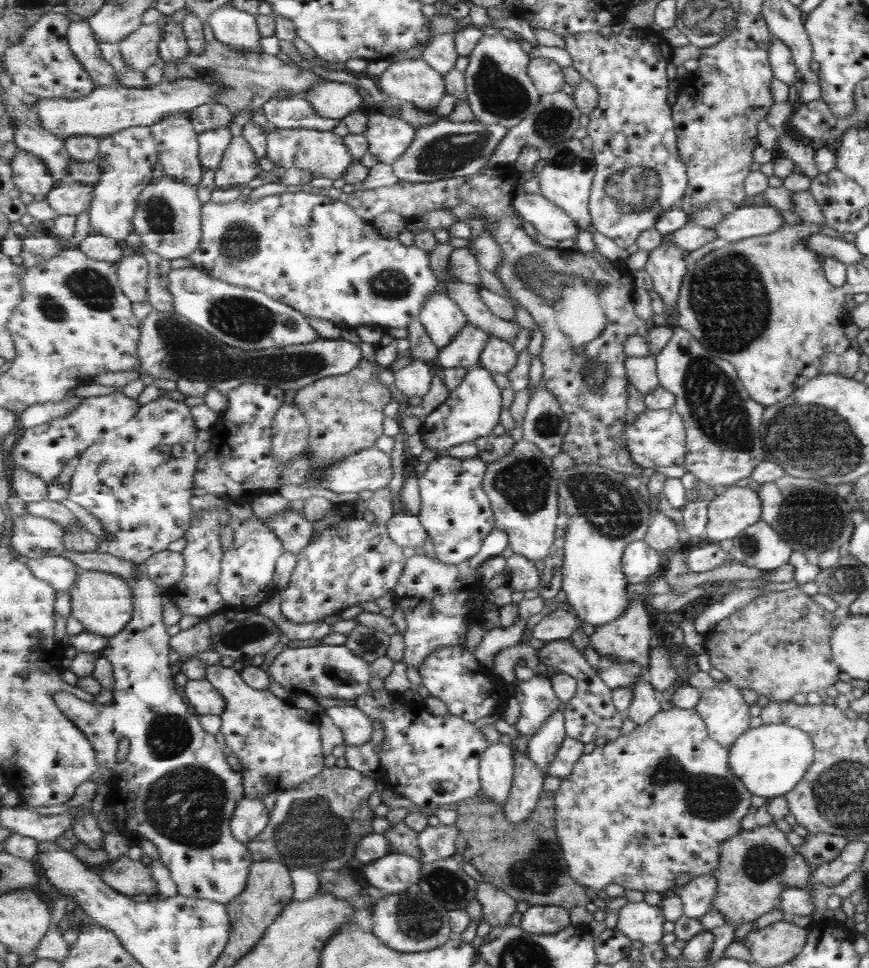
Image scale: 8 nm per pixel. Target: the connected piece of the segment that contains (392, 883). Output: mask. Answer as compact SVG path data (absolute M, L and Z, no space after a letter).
M389 853L373 862L364 864L368 885L386 894L399 894L419 884L423 862L403 853Z

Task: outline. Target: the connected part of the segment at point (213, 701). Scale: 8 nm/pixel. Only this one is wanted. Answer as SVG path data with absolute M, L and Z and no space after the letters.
M206 678L186 682L184 696L197 714L214 714L220 717L226 707L225 697Z

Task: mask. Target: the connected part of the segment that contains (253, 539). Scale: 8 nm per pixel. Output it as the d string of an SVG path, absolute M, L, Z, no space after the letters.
M256 516L238 526L234 533L234 544L224 553L222 576L218 584L219 592L228 606L253 609L277 591L275 564L279 556L286 552L277 536L267 521L260 521Z

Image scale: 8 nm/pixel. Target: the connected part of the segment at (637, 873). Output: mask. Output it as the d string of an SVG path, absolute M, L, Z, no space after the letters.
M672 706L668 710L659 711L649 722L638 727L627 735L622 735L607 745L597 745L590 754L583 757L575 766L575 772L569 778L563 779L561 788L556 790L556 830L562 844L565 858L568 864L567 870L573 880L577 880L583 887L598 892L603 891L609 884L619 884L625 889L640 890L641 892L658 892L673 890L676 878L679 874L691 874L705 876L711 874L717 868L718 850L726 838L734 837L739 833L739 820L747 814L751 793L743 786L742 781L730 770L730 752L727 747L714 742L709 732L705 732L705 726L701 715L695 709L683 709Z

